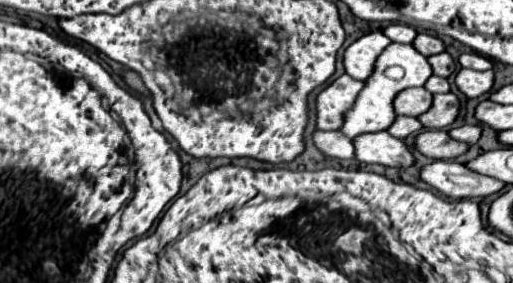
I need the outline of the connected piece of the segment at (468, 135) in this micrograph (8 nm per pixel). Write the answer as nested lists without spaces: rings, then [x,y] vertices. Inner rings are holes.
[[[460,126],[460,128],[450,128],[448,134],[454,140],[466,142],[466,144],[476,144],[480,140],[480,136],[482,136],[482,128],[480,126]]]

